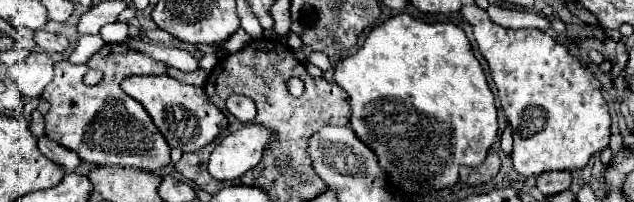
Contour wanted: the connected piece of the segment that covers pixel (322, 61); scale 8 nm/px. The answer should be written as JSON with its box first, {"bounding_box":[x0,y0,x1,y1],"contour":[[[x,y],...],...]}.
{"bounding_box":[308,52,332,72],"contour":[[[312,52],[312,54],[308,56],[308,62],[314,64],[314,66],[318,66],[322,72],[332,68],[332,64],[330,64],[330,60],[328,60],[328,56],[326,56],[324,52]]]}

